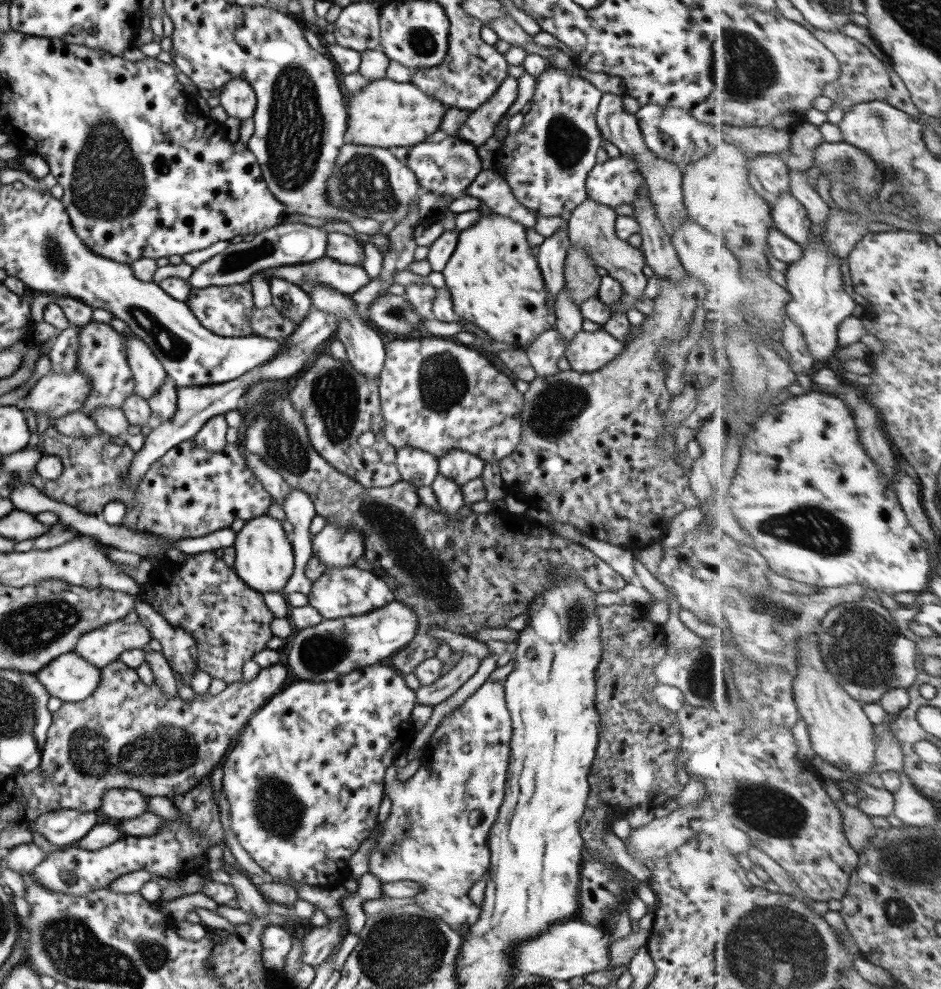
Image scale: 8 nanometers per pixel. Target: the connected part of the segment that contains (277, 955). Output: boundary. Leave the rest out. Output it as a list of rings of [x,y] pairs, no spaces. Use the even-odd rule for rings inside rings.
[[[268,925],[262,933],[262,962],[269,971],[280,972],[290,952],[295,933],[286,926]]]

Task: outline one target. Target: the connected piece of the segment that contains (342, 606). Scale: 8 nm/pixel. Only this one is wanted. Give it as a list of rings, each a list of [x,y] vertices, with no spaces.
[[[355,565],[328,566],[307,594],[308,605],[313,606],[324,619],[344,618],[346,616],[360,616],[386,606],[394,601],[395,594],[387,582],[372,571],[359,569]]]

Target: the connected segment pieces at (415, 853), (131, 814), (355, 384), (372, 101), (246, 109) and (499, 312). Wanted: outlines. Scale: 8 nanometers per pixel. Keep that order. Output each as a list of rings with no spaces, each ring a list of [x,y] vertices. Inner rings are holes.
[[[489,678],[462,705],[456,707],[437,726],[424,747],[424,756],[418,774],[400,782],[396,779],[398,767],[392,763],[384,776],[385,795],[392,802],[388,819],[381,825],[382,833],[376,837],[376,852],[382,852],[384,844],[394,844],[400,853],[400,862],[369,862],[369,872],[380,882],[413,881],[422,885],[422,892],[414,904],[437,916],[457,933],[464,924],[473,925],[480,916],[481,907],[468,897],[469,889],[481,878],[487,877],[490,849],[489,832],[496,822],[506,795],[506,774],[510,761],[512,721],[505,701],[504,680]],[[406,844],[416,844],[416,850],[406,852]]]
[[[112,788],[106,790],[101,799],[101,809],[96,812],[119,821],[136,818],[140,814],[148,813],[148,803],[145,798],[146,796],[136,790]]]
[[[324,351],[317,355],[308,369],[291,381],[289,396],[294,409],[302,415],[307,426],[312,448],[337,471],[356,479],[356,482],[366,488],[388,487],[401,480],[400,471],[395,464],[397,449],[385,439],[378,378],[368,378],[360,374],[348,360],[336,360],[328,351]]]
[[[389,78],[373,80],[358,94],[347,95],[348,122],[347,132],[352,134],[352,142],[362,146],[384,147],[386,149],[398,146],[411,146],[424,142],[435,132],[440,131],[440,122],[448,106],[433,99],[409,82],[394,82]]]
[[[235,78],[227,82],[220,91],[220,106],[228,116],[241,121],[253,118],[257,105],[255,92],[249,82],[243,78]]]
[[[496,212],[481,215],[481,219],[458,233],[454,252],[442,272],[452,296],[453,310],[458,320],[476,324],[491,340],[528,348],[542,334],[555,328],[555,310],[548,309],[548,291],[537,260],[532,255],[532,246],[526,240],[525,226]]]

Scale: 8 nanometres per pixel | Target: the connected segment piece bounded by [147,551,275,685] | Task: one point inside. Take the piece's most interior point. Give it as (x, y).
(231, 622)

